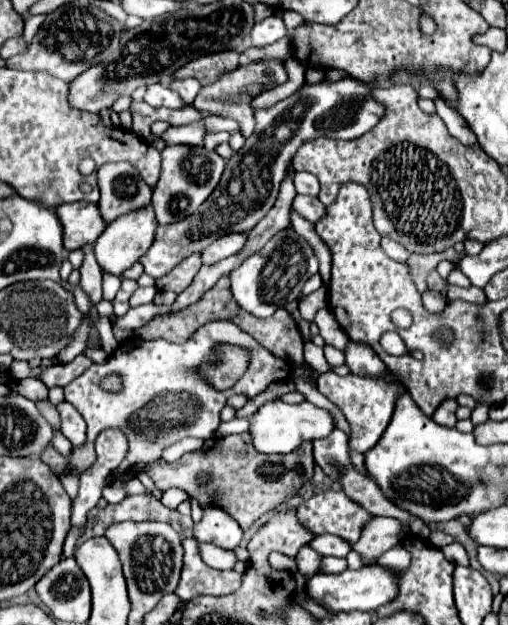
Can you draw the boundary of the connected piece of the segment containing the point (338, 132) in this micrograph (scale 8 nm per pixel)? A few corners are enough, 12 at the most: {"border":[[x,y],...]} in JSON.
{"border":[[378,81],[304,83],[256,111],[192,217],[140,257],[164,277],[274,207],[302,143],[356,139],[382,119]]}

